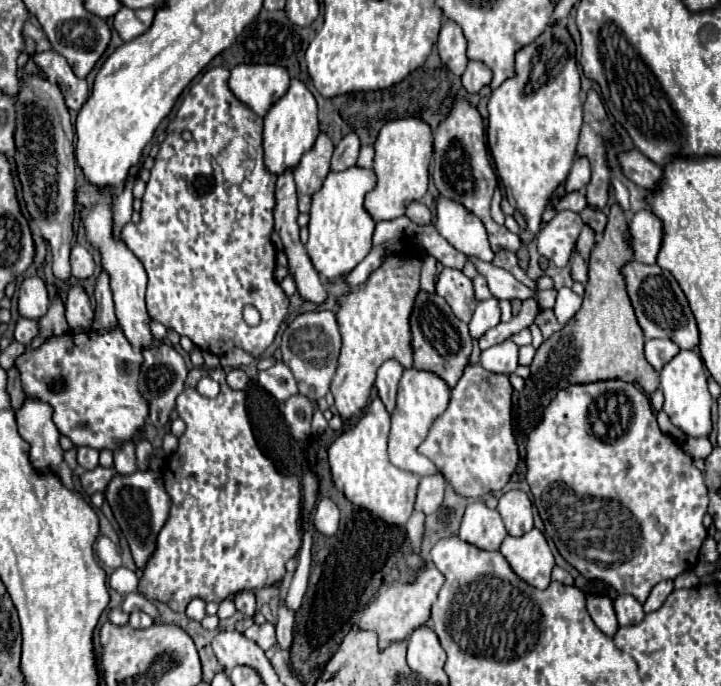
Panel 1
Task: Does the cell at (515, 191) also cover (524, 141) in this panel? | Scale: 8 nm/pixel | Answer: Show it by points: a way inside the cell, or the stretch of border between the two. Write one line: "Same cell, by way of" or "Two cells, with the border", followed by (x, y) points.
Same cell, by way of (518, 183), (527, 170)

